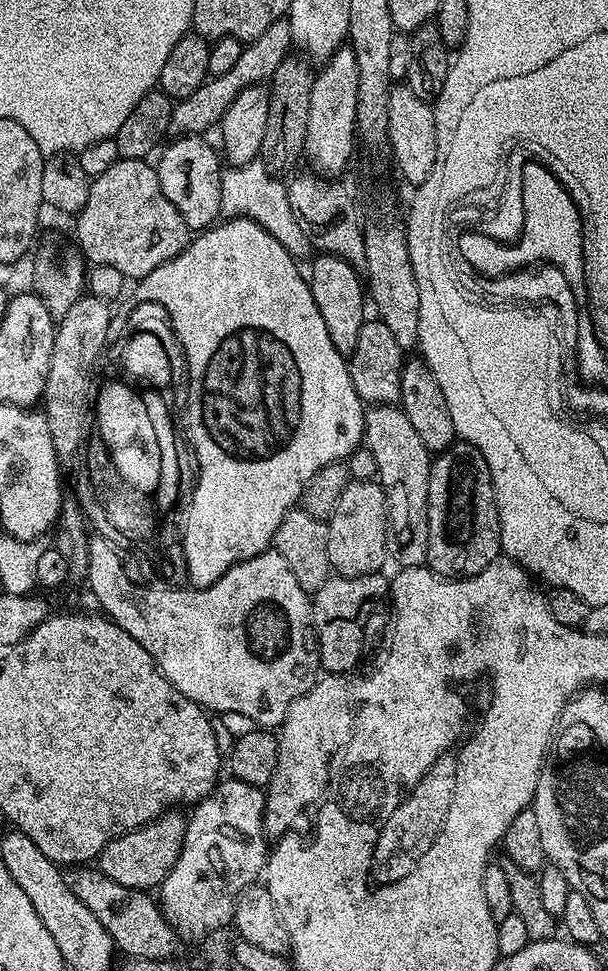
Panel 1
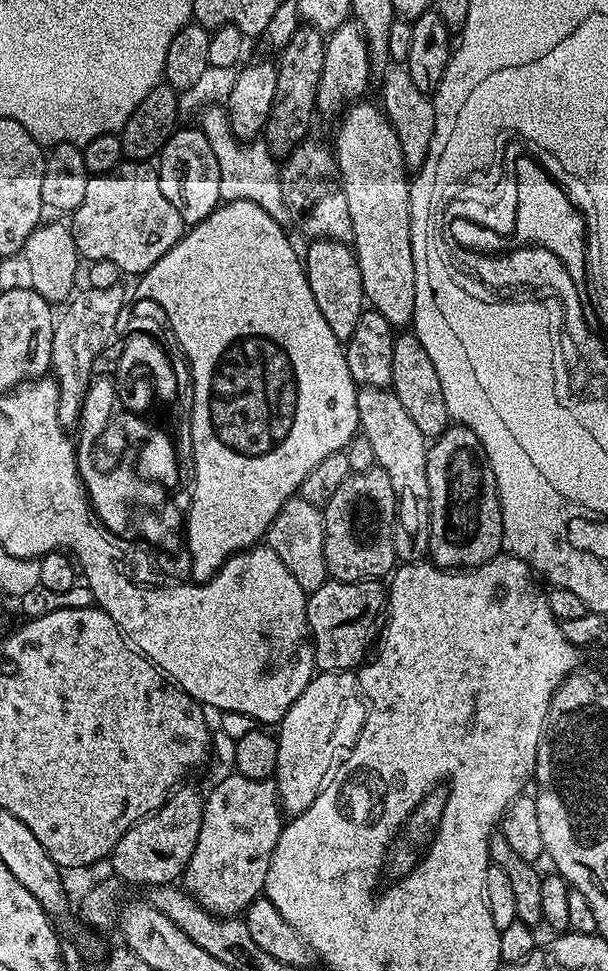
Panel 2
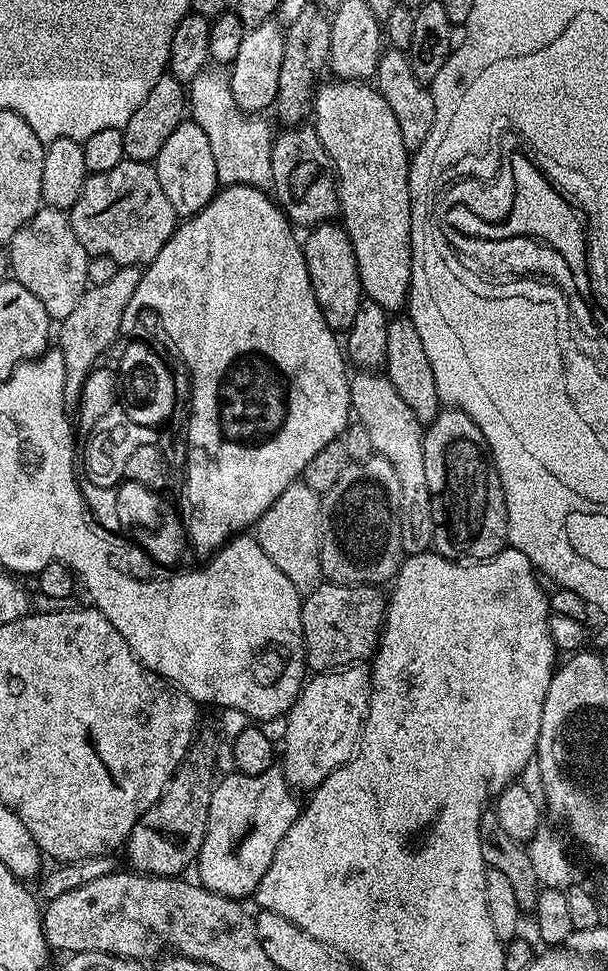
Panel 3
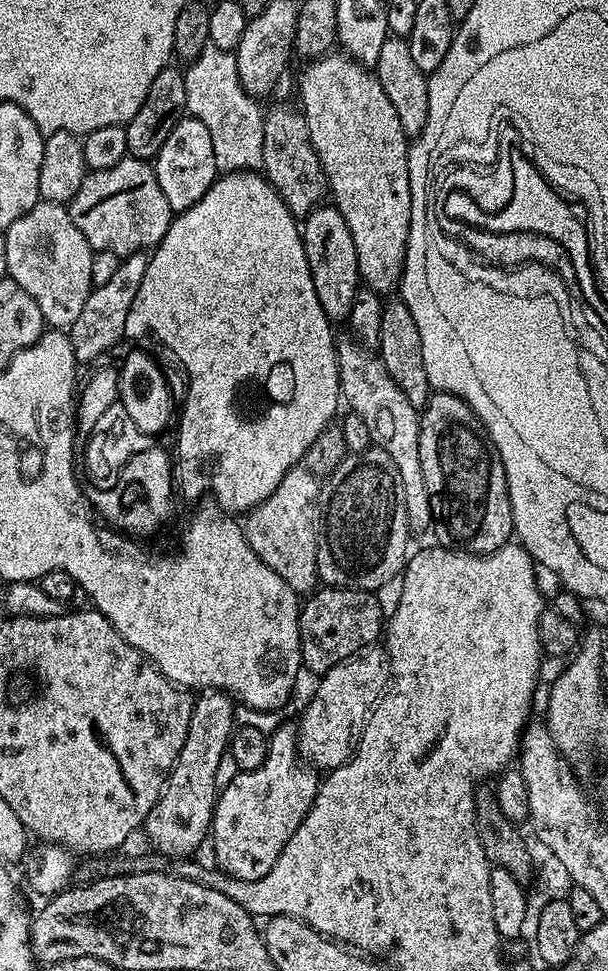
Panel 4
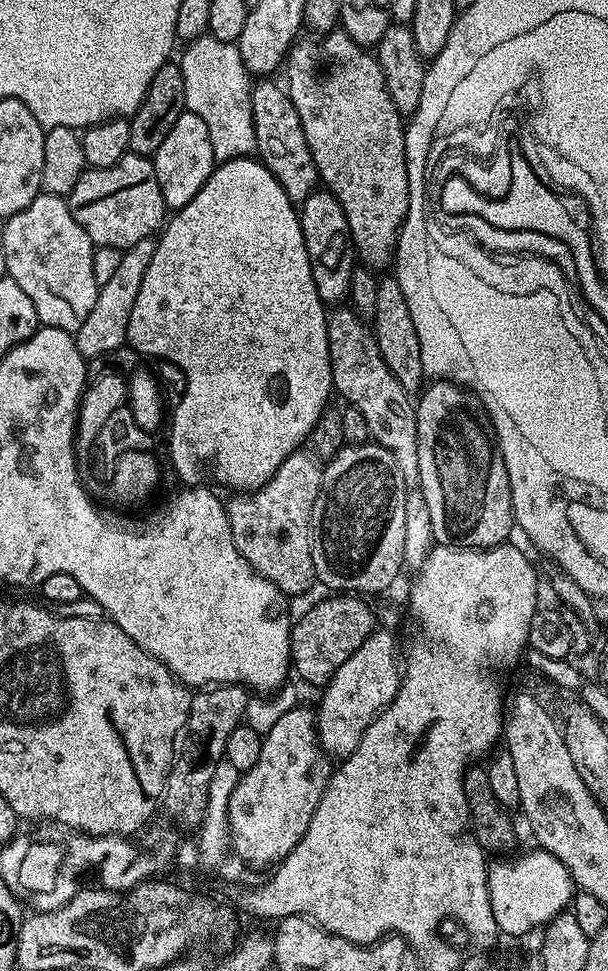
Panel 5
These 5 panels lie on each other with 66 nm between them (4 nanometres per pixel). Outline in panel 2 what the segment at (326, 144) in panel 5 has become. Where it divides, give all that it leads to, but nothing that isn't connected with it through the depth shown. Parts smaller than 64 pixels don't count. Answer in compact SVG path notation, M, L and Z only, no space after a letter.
M356 102L351 105L339 117L340 125L336 128L336 144L334 143L334 155L336 165L340 167L340 181L346 190L346 206L350 206L350 222L352 223L352 239L351 247L356 254L356 265L358 270L362 270L362 290L364 291L364 299L378 313L382 314L382 318L386 318L386 322L390 322L390 326L394 330L404 330L409 327L414 318L414 254L412 253L412 215L410 214L410 172L404 166L402 158L402 146L398 146L398 134L394 134L394 126L388 121L387 114L384 113L383 107L379 103L360 104L364 102Z

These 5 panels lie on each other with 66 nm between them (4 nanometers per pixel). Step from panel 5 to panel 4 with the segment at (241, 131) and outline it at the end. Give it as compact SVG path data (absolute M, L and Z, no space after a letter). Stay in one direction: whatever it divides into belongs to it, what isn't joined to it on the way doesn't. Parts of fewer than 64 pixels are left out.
M208 45L196 60L191 61L187 65L184 77L186 78L187 113L193 119L202 121L206 130L209 130L217 171L223 174L226 172L255 171L259 169L262 166L262 143L265 133L264 112L258 106L259 101L249 95L245 88L241 86L235 55Z

